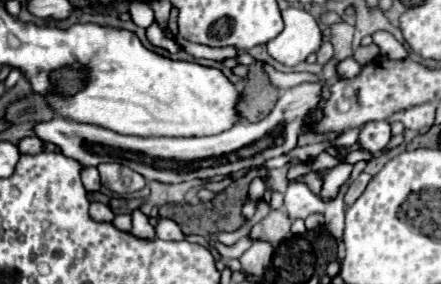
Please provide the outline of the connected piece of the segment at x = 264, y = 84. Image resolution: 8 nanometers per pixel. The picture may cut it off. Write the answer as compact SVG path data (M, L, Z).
M254 62L248 66L246 76L246 88L242 90L242 104L238 104L238 112L242 112L244 122L262 120L262 116L268 116L274 108L278 98L278 92L268 84L262 62Z

